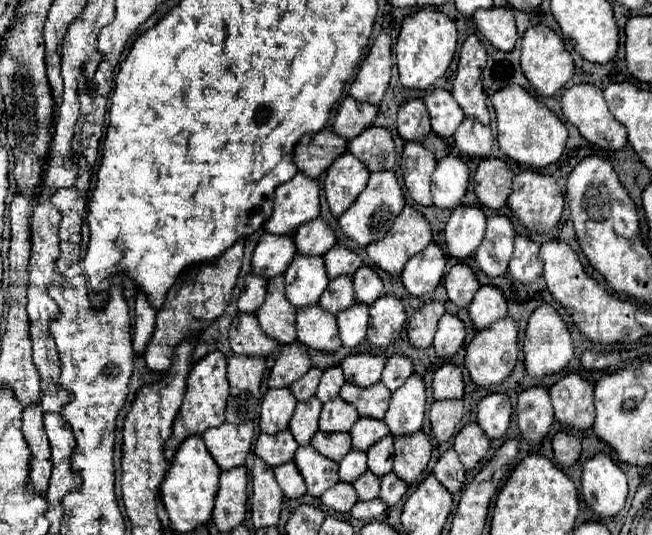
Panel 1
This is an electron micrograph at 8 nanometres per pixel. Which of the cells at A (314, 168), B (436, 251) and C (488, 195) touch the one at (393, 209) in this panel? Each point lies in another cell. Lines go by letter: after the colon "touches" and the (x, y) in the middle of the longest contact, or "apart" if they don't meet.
A: apart
B: apart
C: apart

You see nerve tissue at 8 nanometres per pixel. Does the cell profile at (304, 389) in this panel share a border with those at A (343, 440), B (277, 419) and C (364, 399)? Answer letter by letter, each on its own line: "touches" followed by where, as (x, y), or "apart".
A: apart
B: touches (292, 394)
C: apart

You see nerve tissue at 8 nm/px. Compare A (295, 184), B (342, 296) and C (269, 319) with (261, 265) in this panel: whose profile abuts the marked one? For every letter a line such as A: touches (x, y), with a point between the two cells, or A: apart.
A: touches (277, 234)
B: apart
C: touches (275, 275)

